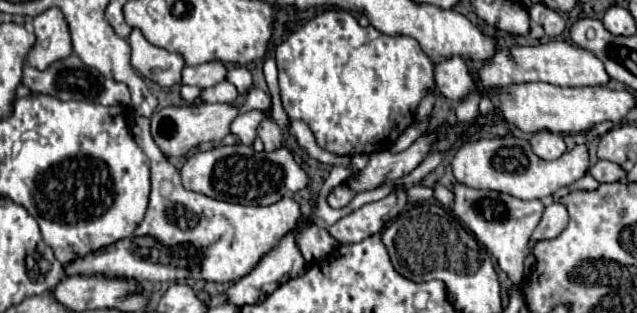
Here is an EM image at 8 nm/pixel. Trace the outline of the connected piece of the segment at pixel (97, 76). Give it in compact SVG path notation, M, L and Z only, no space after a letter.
M73 53L61 61L51 63L45 71L25 65L23 67L23 85L27 85L35 93L45 93L57 97L61 101L85 101L85 103L101 103L101 105L119 105L123 109L131 107L129 89L123 83L113 83L113 79L105 79L97 69L85 67L81 59Z

